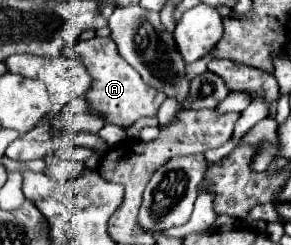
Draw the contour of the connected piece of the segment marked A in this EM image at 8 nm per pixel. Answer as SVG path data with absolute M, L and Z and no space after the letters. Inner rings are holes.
M91 38L91 40L77 40L71 44L71 48L65 50L69 58L79 60L81 64L91 70L93 86L91 94L87 94L87 100L91 100L91 106L105 116L105 122L117 124L121 128L129 128L139 118L145 116L157 116L157 110L165 102L165 94L143 84L141 76L121 58L115 42L111 38Z

